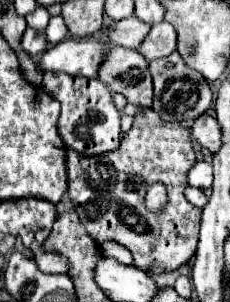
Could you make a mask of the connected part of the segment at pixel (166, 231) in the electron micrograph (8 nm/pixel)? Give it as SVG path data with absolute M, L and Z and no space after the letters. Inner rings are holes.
M138 107L132 129L122 135L120 147L112 153L84 157L68 149L68 195L84 229L98 245L114 239L132 251L134 265L142 271L174 271L188 263L198 245L202 209L184 197L186 173L194 161L196 155L188 129L176 121L162 121L150 107ZM156 181L162 181L168 189L168 209L162 217L150 215L144 207L144 193Z

